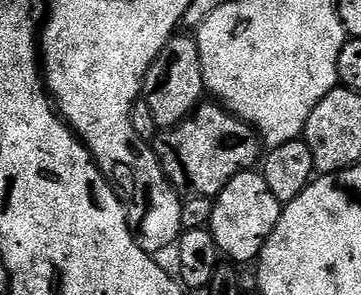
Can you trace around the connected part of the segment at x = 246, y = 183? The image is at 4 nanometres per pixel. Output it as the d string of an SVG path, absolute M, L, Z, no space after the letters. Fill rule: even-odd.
M247 170L236 174L220 190L218 195L213 197L214 205L212 206L212 218L208 225L212 238L216 238L216 246L227 261L235 265L242 264L253 265L257 261L258 255L264 250L272 230L276 230L276 222L280 222L283 201L272 194L268 182L264 182L261 171Z

